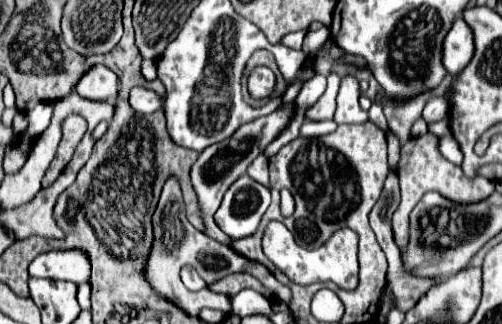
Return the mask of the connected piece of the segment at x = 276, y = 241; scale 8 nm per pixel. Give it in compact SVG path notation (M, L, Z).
M271 221L265 229L263 235L263 253L273 261L273 265L283 271L289 281L297 283L297 285L311 285L311 283L321 283L321 281L333 281L343 289L349 289L353 285L353 253L357 251L339 251L339 247L357 247L357 235L351 229L339 229L331 235L331 239L327 243L323 243L319 249L303 249L295 243L291 231L279 223L279 221Z

